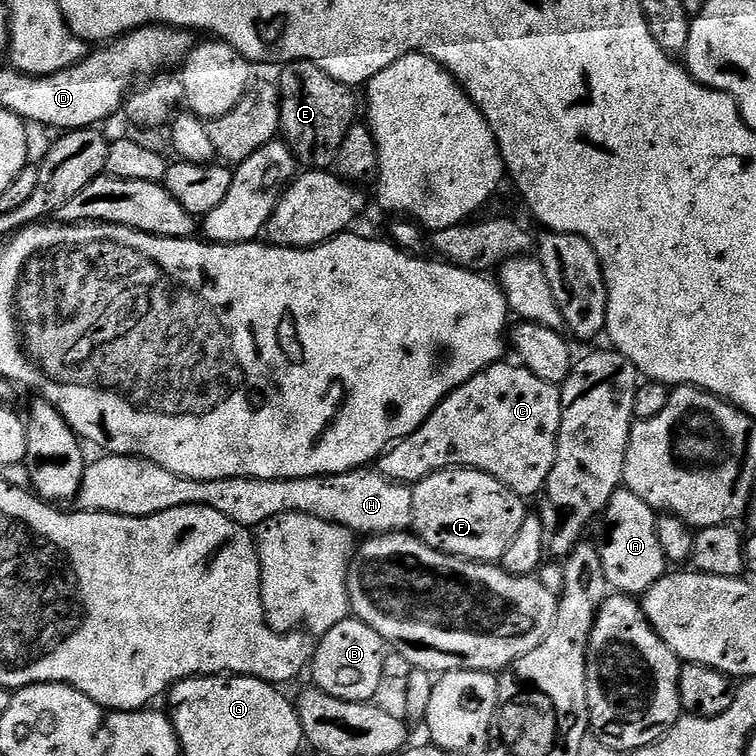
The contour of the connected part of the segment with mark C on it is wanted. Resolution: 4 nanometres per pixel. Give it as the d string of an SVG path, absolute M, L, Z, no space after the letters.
M501 362L492 364L489 368L483 368L478 375L470 378L462 386L458 386L451 394L448 395L442 403L432 411L426 418L426 422L414 434L410 434L405 440L399 440L397 444L393 444L387 453L380 457L378 461L378 471L386 478L391 480L399 480L401 484L409 486L415 485L418 480L425 480L432 472L439 472L441 468L476 468L479 472L490 474L494 478L498 478L498 482L505 484L510 490L514 490L514 494L525 498L531 496L540 496L544 490L544 483L548 480L550 470L556 461L556 443L558 442L558 434L560 433L560 423L562 422L562 406L560 405L560 388L555 384L546 382L542 378L538 378L526 367L519 363Z

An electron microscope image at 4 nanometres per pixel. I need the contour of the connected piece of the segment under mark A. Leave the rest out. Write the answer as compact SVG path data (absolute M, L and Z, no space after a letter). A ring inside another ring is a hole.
M622 486L612 495L602 513L604 537L598 540L602 570L609 589L636 598L666 575L670 562L664 556L662 542L658 542L657 519L656 509L642 502L642 498L629 488Z

